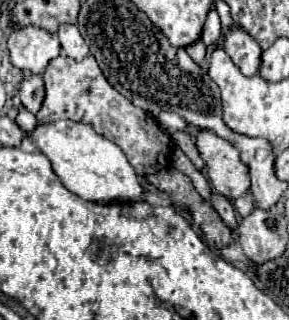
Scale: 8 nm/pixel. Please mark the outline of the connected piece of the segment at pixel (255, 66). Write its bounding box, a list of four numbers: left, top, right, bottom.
[221,24,261,76]

